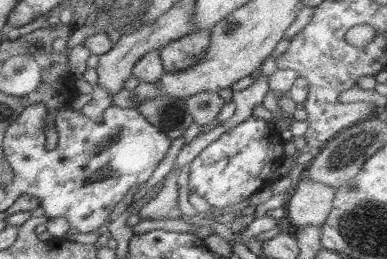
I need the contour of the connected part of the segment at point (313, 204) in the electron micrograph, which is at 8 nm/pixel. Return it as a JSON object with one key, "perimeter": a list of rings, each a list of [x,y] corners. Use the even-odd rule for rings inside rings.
{"perimeter":[[[303,173],[286,203],[286,217],[297,228],[321,227],[331,211],[334,188],[311,181]]]}

